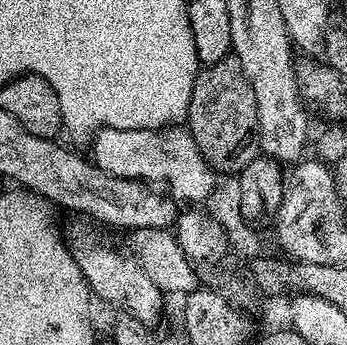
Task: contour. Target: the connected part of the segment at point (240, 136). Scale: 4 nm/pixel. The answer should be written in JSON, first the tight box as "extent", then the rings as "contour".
{"extent":[187,57,259,175],"contour":[[[227,57],[215,64],[205,66],[198,73],[193,91],[191,92],[191,104],[187,115],[187,129],[199,152],[205,157],[205,162],[218,175],[233,174],[240,175],[251,160],[259,156],[259,139],[257,136],[257,105],[255,104],[255,88],[247,80],[243,72],[243,64],[235,57]]]}

